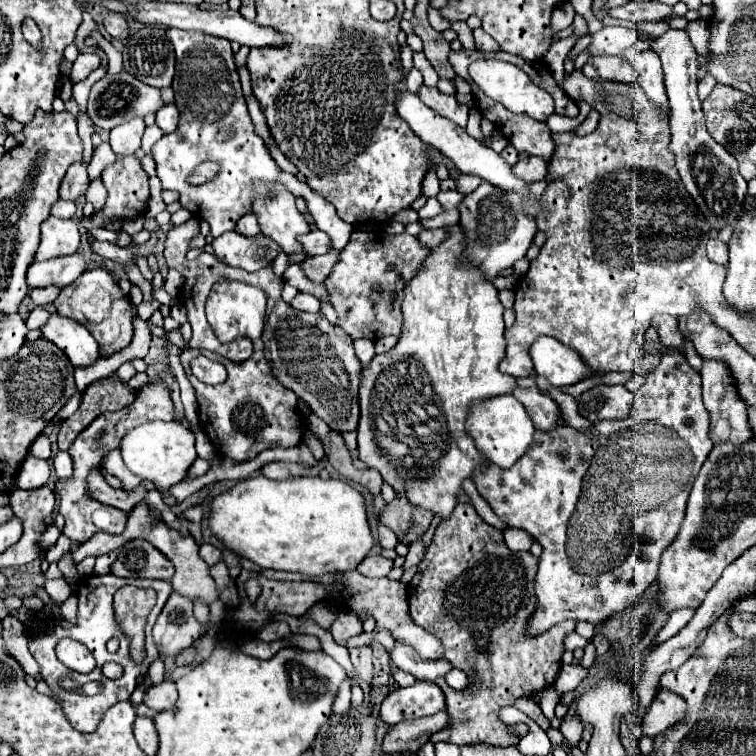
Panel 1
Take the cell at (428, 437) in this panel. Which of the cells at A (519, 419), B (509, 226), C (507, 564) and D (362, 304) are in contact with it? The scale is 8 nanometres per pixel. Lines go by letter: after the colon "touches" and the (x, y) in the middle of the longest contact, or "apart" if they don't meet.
A: touches (466, 418)
B: touches (464, 237)
C: touches (452, 511)
D: touches (403, 291)

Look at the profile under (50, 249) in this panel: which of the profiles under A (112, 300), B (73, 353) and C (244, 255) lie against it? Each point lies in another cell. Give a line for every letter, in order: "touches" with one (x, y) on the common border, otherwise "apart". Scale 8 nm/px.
A: apart
B: apart
C: apart

